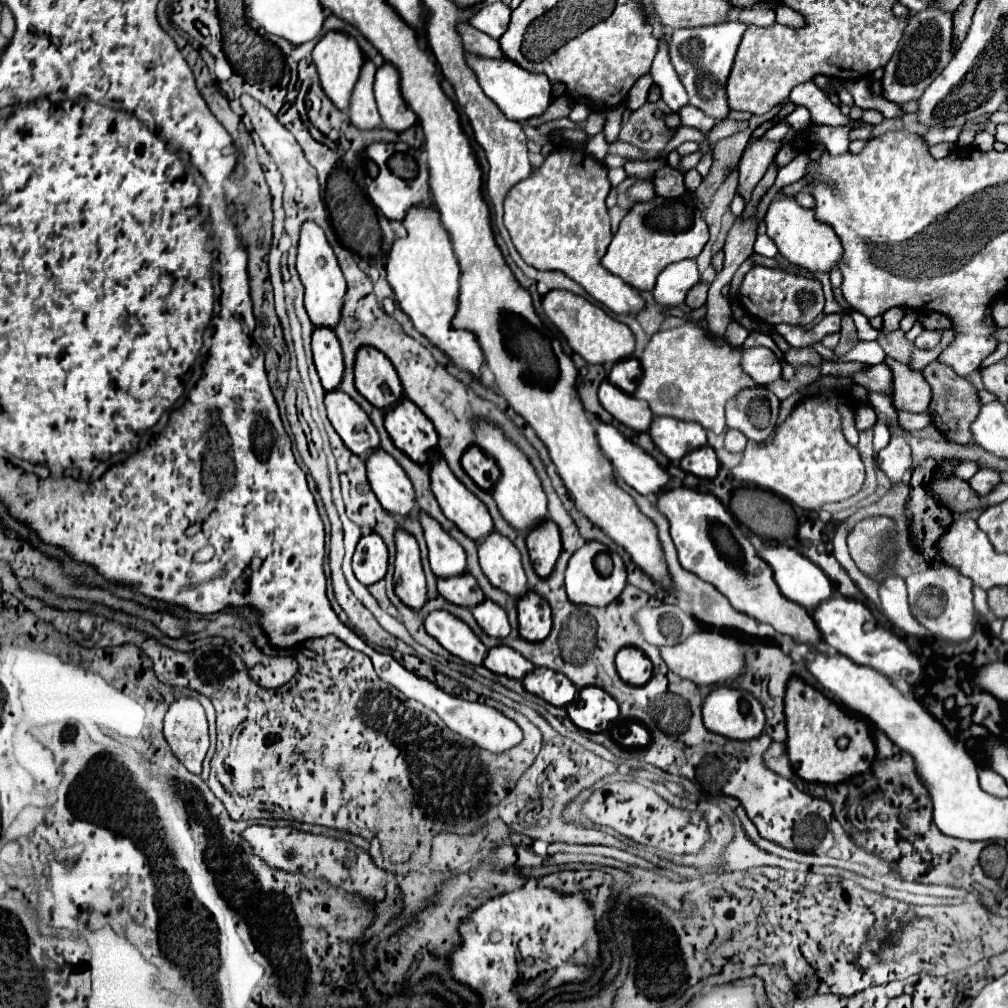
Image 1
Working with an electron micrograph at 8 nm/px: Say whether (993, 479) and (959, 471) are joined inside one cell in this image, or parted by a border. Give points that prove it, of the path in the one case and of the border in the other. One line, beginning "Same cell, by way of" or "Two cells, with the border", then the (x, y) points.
Two cells, with the border (969, 481), (971, 478), (973, 478), (973, 476), (975, 476), (975, 474), (980, 470), (980, 468)

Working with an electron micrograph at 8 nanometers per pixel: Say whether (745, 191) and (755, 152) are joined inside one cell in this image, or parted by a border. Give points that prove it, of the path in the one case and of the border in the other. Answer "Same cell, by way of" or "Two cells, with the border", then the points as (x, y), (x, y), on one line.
Same cell, by way of (752, 179)

